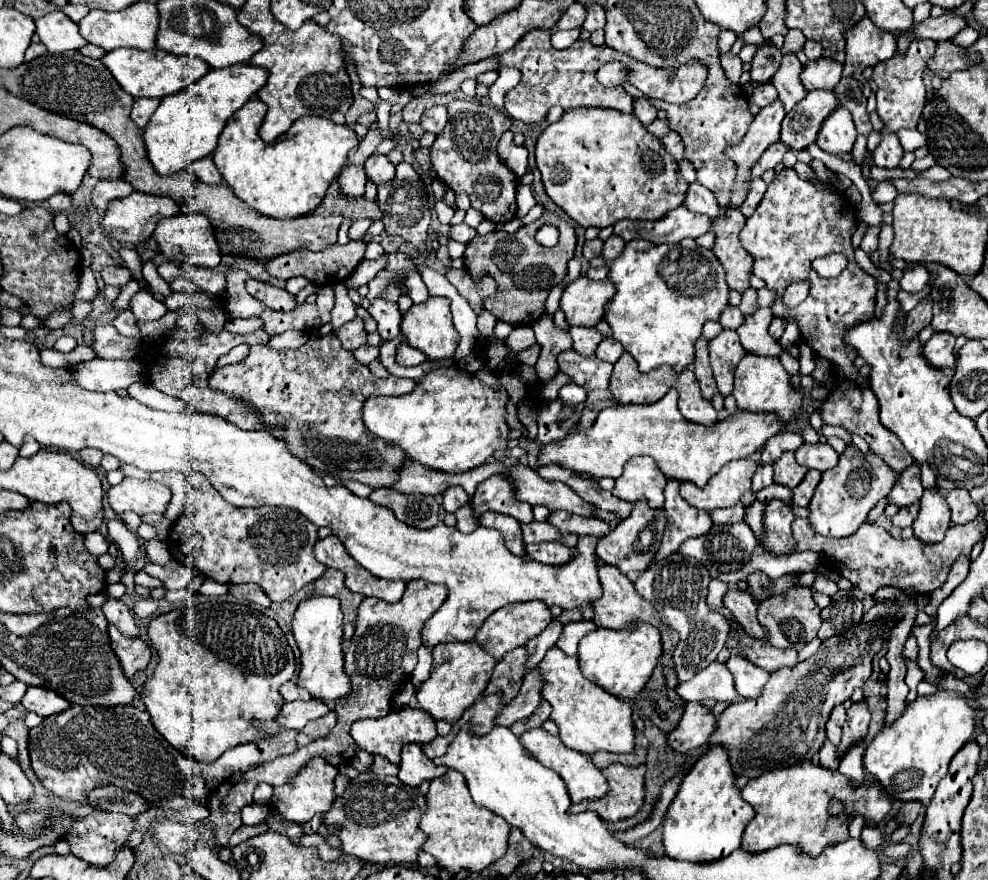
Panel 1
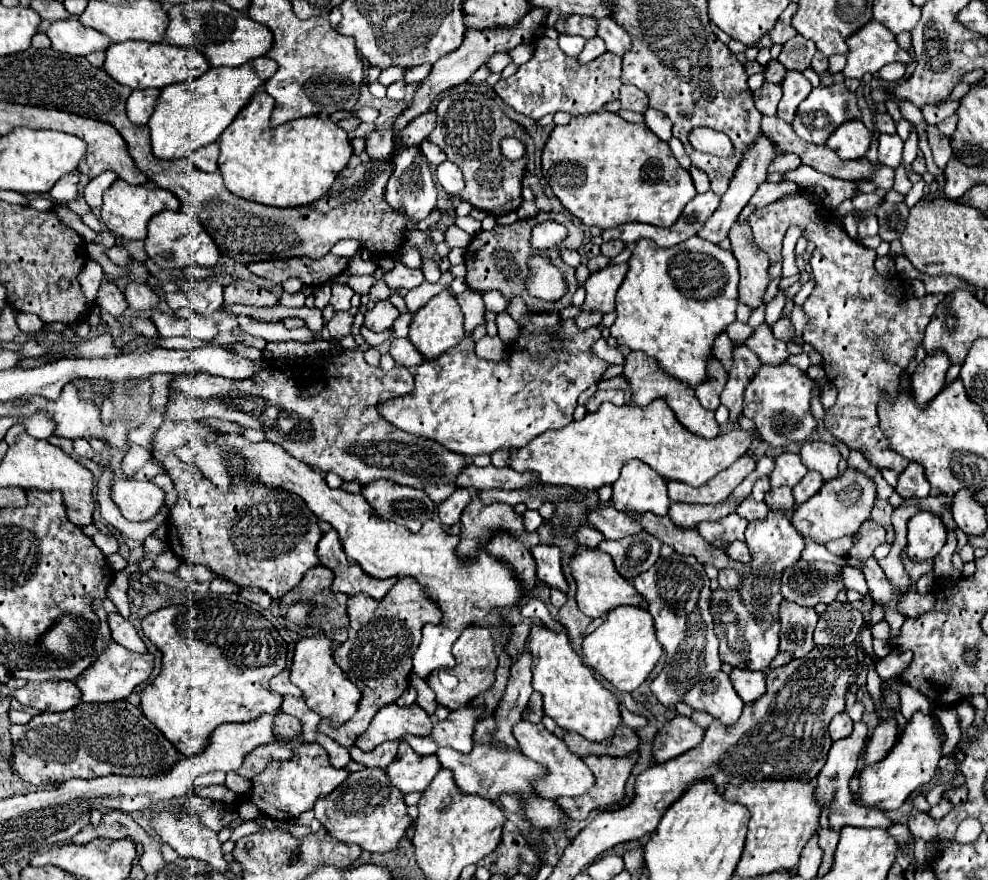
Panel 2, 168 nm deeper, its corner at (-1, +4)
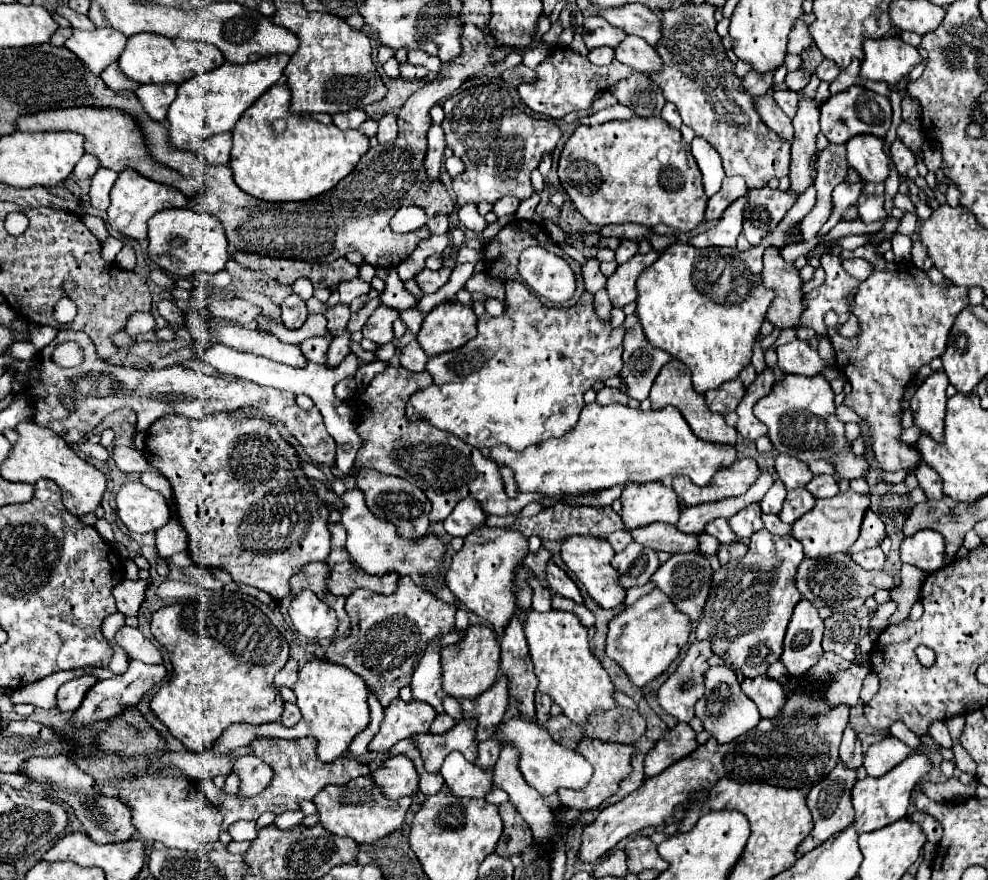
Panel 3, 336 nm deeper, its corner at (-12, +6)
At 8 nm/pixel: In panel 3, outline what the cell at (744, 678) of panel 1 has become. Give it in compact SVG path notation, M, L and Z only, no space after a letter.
M761 675L755 679L745 679L741 683L741 689L757 705L761 717L765 717L765 719L777 717L785 705L783 687L777 681L769 679L767 675Z

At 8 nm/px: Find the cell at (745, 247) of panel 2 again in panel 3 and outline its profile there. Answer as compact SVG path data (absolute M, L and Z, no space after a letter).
M769 247L763 255L763 281L767 287L775 289L775 299L771 303L771 309L767 311L767 319L777 327L777 329L789 329L789 327L797 327L799 325L799 317L803 315L803 279L797 271L797 267L793 263L787 263L779 249Z

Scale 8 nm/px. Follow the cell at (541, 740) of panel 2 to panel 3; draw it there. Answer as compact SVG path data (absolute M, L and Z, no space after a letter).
M511 717L503 723L499 723L495 739L501 745L509 743L511 747L515 747L519 751L519 769L521 769L523 779L527 781L527 785L531 785L543 797L555 793L559 787L583 789L593 775L593 767L589 765L587 759L583 759L577 751L555 743L543 727L533 725L531 721L523 721L521 717Z

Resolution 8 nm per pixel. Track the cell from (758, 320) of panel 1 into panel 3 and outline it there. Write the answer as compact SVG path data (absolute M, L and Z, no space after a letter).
M799 339L777 347L777 357L779 357L779 367L785 373L793 373L793 375L819 375L823 373L829 363L825 363L817 349L813 349L809 343L803 343Z

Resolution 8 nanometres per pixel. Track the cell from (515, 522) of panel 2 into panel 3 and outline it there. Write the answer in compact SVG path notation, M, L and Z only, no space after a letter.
M485 525L473 531L465 539L463 549L455 553L451 567L445 573L445 583L469 611L491 623L497 635L503 635L515 615L515 573L523 565L525 555L527 539L521 533L501 527L491 529Z

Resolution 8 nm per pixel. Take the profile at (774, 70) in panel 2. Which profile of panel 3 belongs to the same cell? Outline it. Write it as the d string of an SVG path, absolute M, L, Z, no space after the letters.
M799 69L799 71L787 73L787 79L785 79L785 83L787 83L787 87L789 87L791 91L801 91L801 89L803 89L803 87L809 83L809 79L811 79L809 71L805 71L805 69Z

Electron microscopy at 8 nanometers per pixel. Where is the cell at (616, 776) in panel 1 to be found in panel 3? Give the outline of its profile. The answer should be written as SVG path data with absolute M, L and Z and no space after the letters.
M583 737L583 741L577 745L577 751L593 765L593 777L589 785L583 789L559 789L559 799L561 805L567 805L569 809L577 811L589 811L597 809L605 799L609 799L613 793L617 793L619 783L631 773L631 757L633 757L633 747L631 745L621 745L621 743L605 743L605 741L595 741L591 737Z

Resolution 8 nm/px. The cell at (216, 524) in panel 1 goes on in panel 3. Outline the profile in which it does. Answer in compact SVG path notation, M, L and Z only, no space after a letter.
M233 411L233 413L211 413L207 417L201 419L189 419L183 415L167 415L157 419L145 433L145 447L143 447L143 457L163 475L169 479L171 489L173 489L173 497L177 501L177 515L181 525L185 527L189 541L191 541L191 557L193 561L197 561L203 567L217 567L223 569L227 573L231 573L235 583L243 583L243 585L251 585L257 587L265 593L269 593L273 599L283 599L287 597L289 591L289 579L299 573L299 569L311 561L325 561L329 557L329 507L323 505L323 501L319 501L319 497L315 497L315 487L309 483L309 477L305 475L299 459L297 459L297 451L293 445L289 445L279 431L271 425L269 419L261 417L261 415L253 415L253 417L241 417L245 415L243 411Z

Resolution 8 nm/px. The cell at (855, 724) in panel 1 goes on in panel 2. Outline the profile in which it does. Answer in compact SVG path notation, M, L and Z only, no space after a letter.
M858 721L854 723L854 731L844 737L844 739L838 739L832 743L832 749L828 753L828 759L826 759L826 765L822 767L820 775L816 777L816 799L820 805L830 805L830 827L834 831L840 831L842 827L846 825L854 825L854 827L890 827L892 821L882 813L882 811L868 811L868 809L860 809L856 803L854 803L854 797L852 797L852 791L848 787L854 771L856 771L856 765L858 765L858 757L864 749L868 741L868 727L864 721Z

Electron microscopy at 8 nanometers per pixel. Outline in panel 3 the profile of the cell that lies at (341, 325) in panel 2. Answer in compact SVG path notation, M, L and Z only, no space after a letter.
M337 303L335 307L331 307L331 309L325 311L325 317L327 317L327 329L329 329L335 337L339 337L339 335L345 333L345 325L347 325L347 321L349 321L349 317L351 317L349 305Z

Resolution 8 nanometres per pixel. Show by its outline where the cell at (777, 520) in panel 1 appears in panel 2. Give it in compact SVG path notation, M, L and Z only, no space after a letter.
M768 511L766 519L756 519L746 527L746 545L754 561L750 563L752 575L744 579L740 593L716 589L712 593L710 611L714 615L714 631L720 639L720 659L742 669L768 671L778 649L778 605L782 601L778 579L788 565L800 559L804 549L804 537L792 527L790 519L782 511Z

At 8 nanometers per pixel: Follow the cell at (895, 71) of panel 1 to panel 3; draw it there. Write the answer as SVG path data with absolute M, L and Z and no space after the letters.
M899 139L893 141L893 145L891 145L891 149L889 149L889 155L891 155L891 159L893 159L893 163L895 163L895 169L899 171L901 177L905 177L905 173L907 173L911 167L915 167L915 157L913 157L913 153L911 153Z

